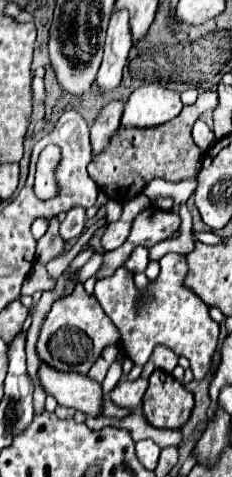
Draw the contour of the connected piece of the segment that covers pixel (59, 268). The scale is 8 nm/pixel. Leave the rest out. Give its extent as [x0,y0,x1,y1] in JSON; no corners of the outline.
[46,218,107,279]

